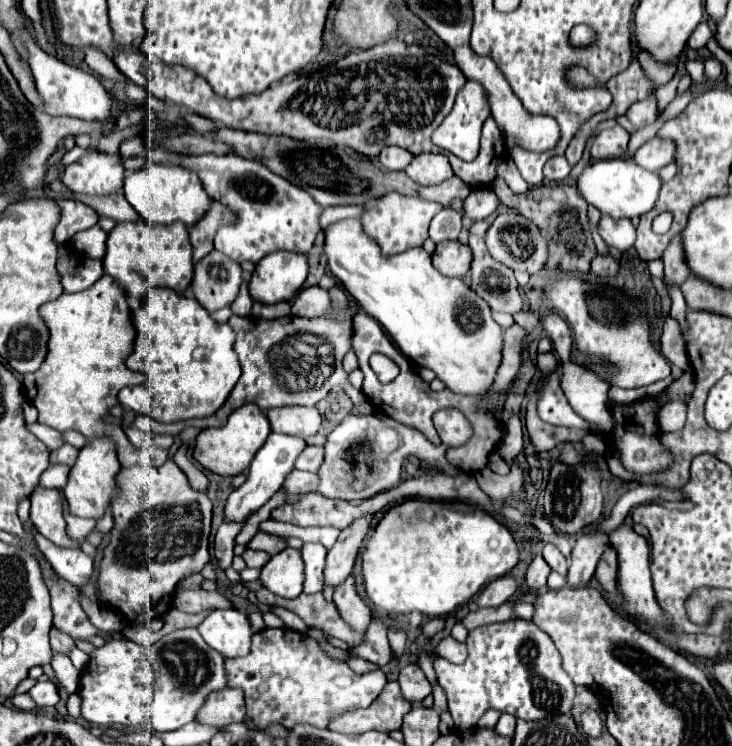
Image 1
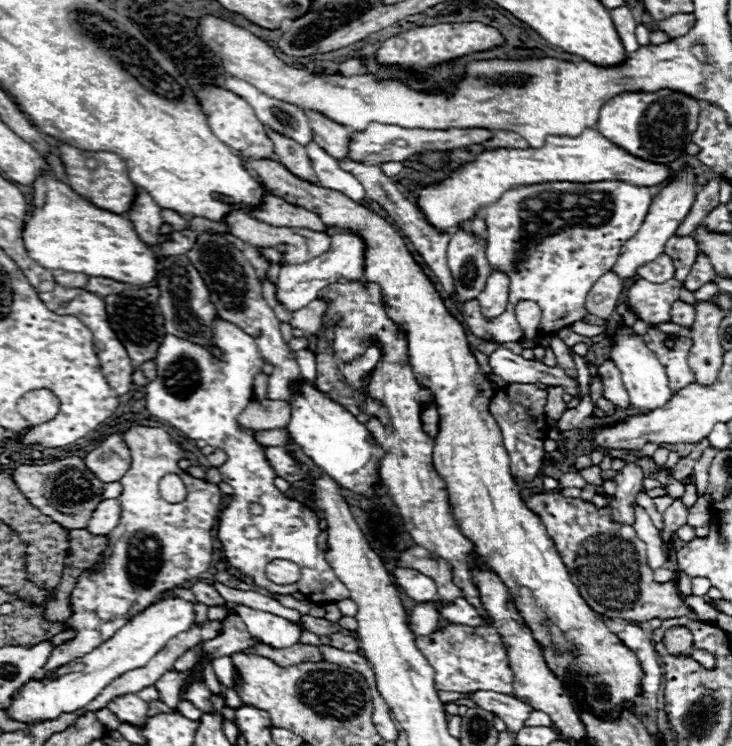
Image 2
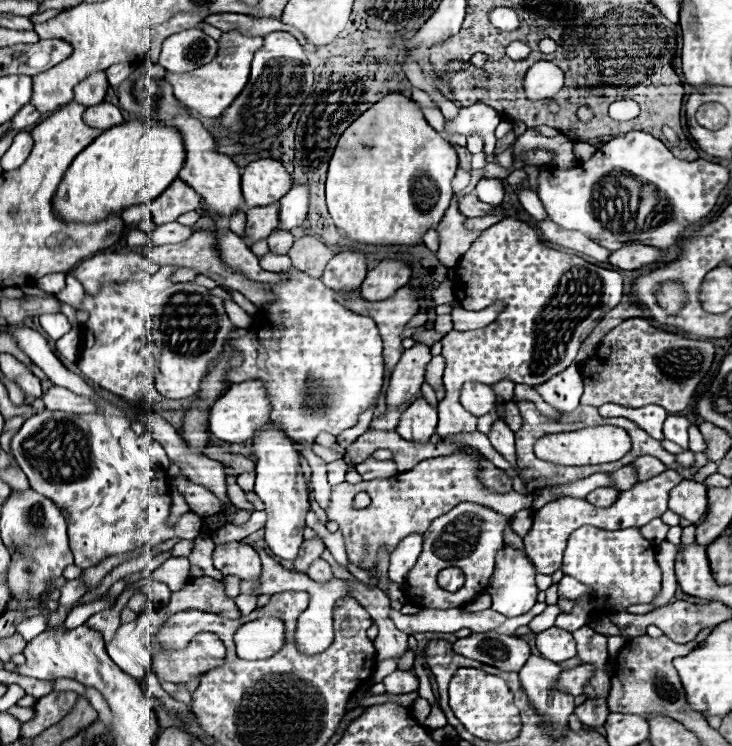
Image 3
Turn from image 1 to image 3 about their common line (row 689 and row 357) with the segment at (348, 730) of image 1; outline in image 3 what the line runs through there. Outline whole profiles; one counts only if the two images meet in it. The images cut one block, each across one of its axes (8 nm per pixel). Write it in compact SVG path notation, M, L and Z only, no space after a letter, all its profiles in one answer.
M402 286L394 296L380 302L368 302L368 300L362 300L360 294L350 294L346 298L340 298L340 302L348 310L362 316L370 316L376 322L384 342L386 372L392 372L404 352L402 348L404 326L418 312L416 290L410 286Z

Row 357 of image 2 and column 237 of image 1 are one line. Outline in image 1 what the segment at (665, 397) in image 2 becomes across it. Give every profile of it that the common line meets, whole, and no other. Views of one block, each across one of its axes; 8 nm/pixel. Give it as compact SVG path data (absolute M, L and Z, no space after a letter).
M214 610L196 626L196 630L208 646L226 658L246 656L250 652L250 622L238 610Z

